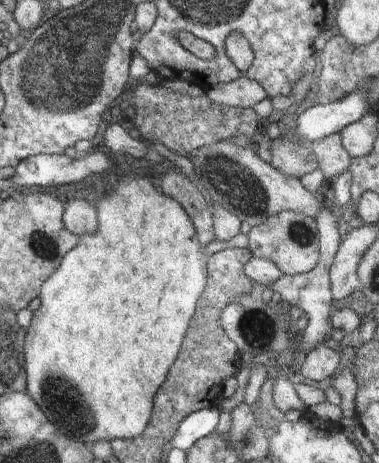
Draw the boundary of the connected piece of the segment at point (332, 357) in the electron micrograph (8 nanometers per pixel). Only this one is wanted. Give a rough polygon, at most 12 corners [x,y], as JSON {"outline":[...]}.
{"outline":[[319,345],[307,353],[300,370],[323,382],[343,363],[337,350]]}

